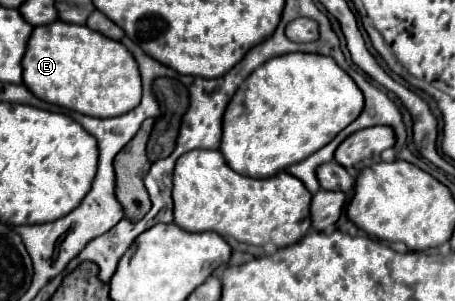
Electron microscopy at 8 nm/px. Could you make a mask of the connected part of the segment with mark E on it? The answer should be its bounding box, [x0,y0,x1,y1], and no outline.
[23,21,141,117]

